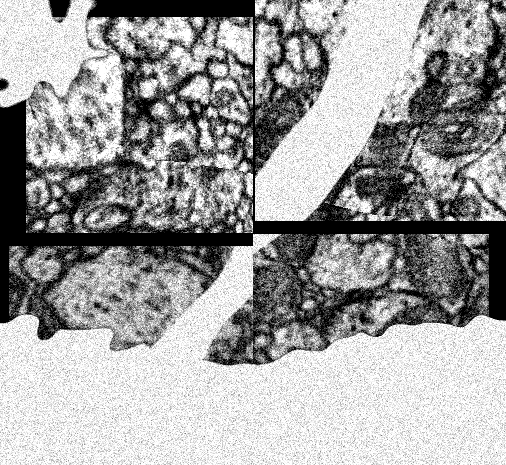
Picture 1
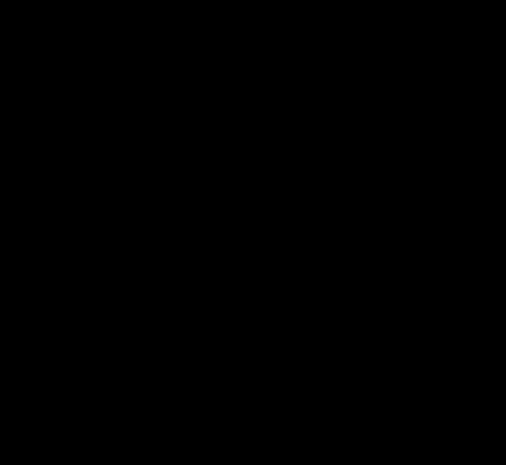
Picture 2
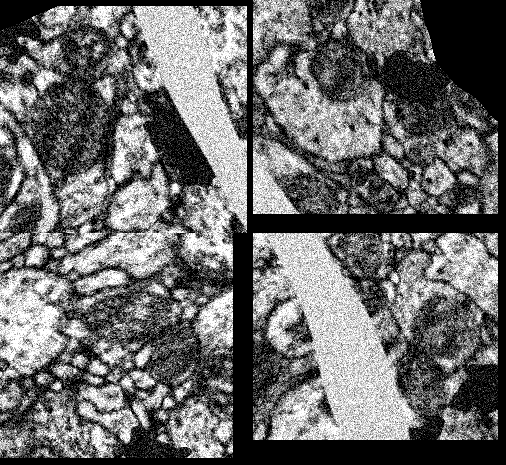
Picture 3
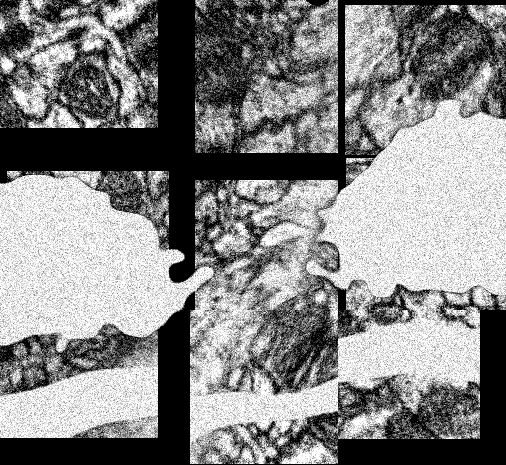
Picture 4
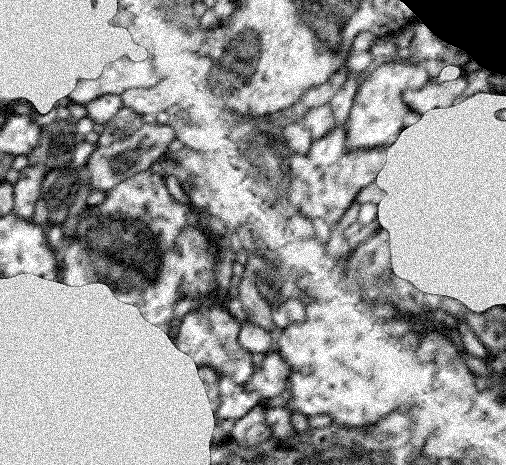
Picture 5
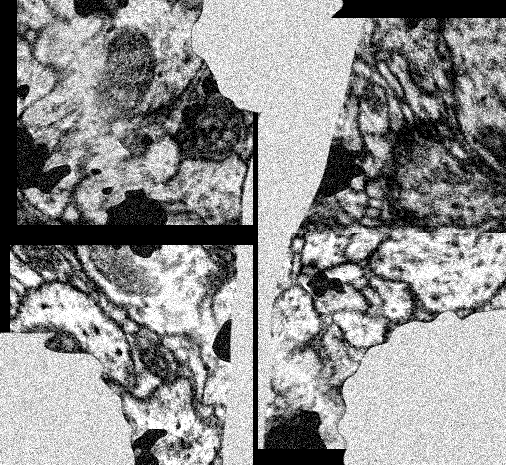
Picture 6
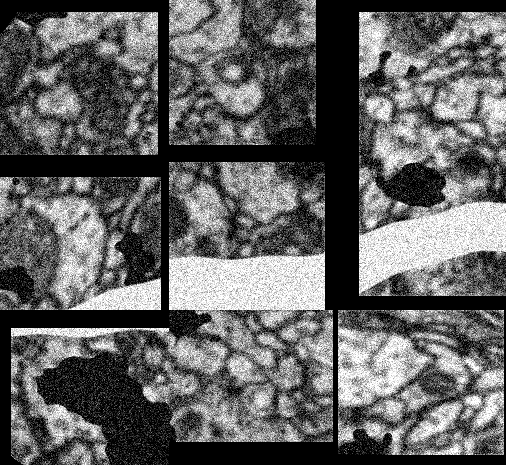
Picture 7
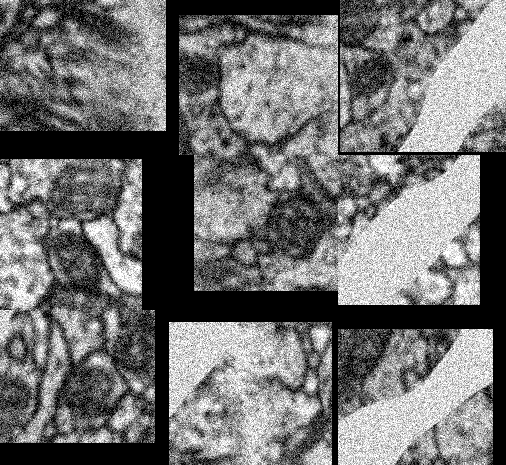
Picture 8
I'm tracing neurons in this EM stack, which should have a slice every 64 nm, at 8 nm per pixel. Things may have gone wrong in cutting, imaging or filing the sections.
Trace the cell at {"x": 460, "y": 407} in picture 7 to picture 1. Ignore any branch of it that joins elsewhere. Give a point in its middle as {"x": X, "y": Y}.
{"x": 42, "y": 263}

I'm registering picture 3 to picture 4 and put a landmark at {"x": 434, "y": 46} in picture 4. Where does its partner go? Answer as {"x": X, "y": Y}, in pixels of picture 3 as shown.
{"x": 321, "y": 61}

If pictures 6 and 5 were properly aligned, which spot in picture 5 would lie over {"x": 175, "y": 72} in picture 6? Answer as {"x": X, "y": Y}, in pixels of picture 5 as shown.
{"x": 264, "y": 96}

